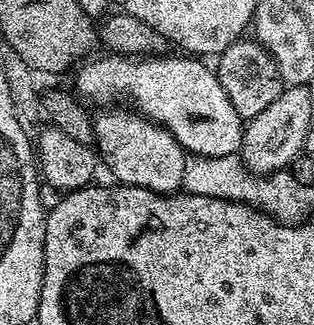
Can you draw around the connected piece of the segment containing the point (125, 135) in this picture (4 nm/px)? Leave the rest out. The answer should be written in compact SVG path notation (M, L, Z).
M108 107L105 113L95 114L95 144L94 148L98 154L99 160L116 176L115 180L122 185L133 185L134 187L142 187L149 189L155 193L169 194L175 193L184 184L184 163L186 154L183 147L178 143L178 139L174 139L174 135L170 135L170 131L165 129L163 125L156 124L155 121L149 121L142 114L137 113L131 107L125 109L112 109L116 107Z

